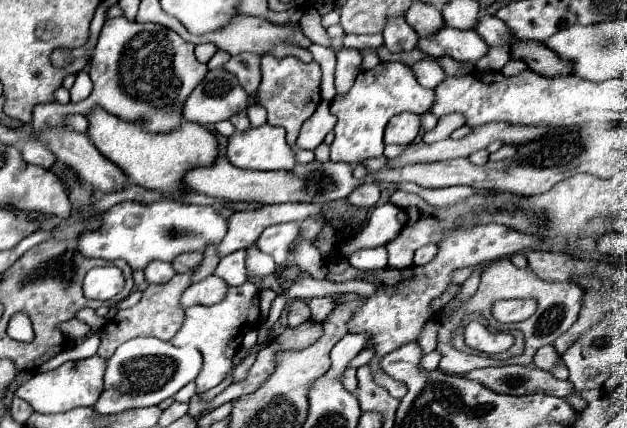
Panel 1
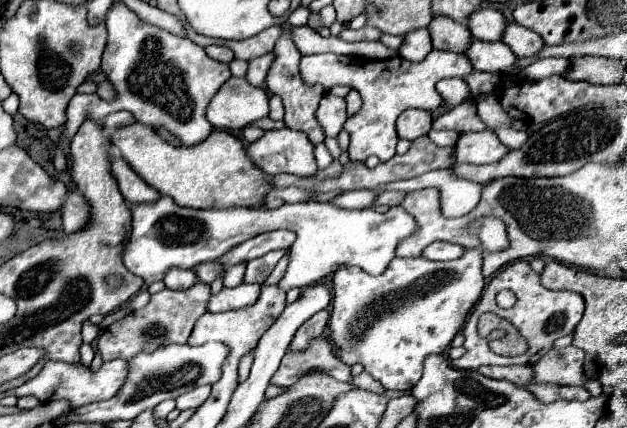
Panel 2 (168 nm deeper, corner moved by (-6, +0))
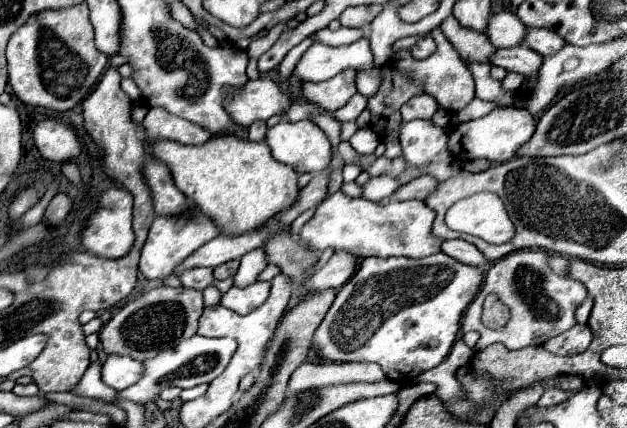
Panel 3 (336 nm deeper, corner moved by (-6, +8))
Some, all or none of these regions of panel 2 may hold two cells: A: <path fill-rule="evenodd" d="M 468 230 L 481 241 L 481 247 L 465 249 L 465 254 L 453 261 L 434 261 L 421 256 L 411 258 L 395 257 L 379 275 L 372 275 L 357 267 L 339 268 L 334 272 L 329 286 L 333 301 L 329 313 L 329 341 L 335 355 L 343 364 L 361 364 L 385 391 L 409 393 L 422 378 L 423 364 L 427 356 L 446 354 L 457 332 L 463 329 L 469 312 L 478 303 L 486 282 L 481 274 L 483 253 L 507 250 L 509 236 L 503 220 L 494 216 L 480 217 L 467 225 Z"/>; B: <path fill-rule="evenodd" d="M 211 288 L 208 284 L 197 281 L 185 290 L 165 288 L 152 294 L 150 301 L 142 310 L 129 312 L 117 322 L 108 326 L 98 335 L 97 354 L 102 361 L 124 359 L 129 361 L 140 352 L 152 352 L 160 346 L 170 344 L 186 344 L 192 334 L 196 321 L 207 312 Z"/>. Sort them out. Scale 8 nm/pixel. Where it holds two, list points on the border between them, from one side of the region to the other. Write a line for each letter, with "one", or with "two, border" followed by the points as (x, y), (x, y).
A: one
B: one

